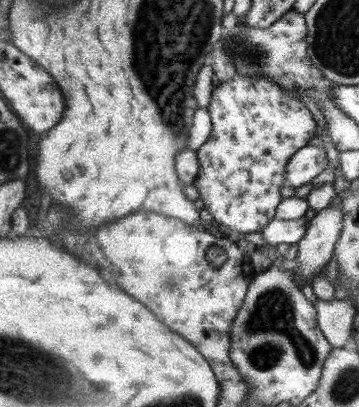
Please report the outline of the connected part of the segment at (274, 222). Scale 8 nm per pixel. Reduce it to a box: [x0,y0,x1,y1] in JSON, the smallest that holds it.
[261,217,308,247]

